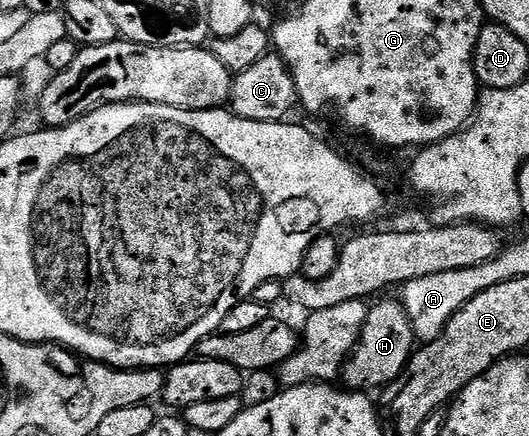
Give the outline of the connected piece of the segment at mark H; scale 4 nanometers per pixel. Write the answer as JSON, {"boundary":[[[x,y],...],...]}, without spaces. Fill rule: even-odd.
{"boundary":[[[396,298],[373,304],[368,310],[359,342],[342,368],[343,382],[351,390],[374,391],[376,387],[385,388],[398,376],[403,375],[405,365],[415,349],[416,338],[403,302]]]}

